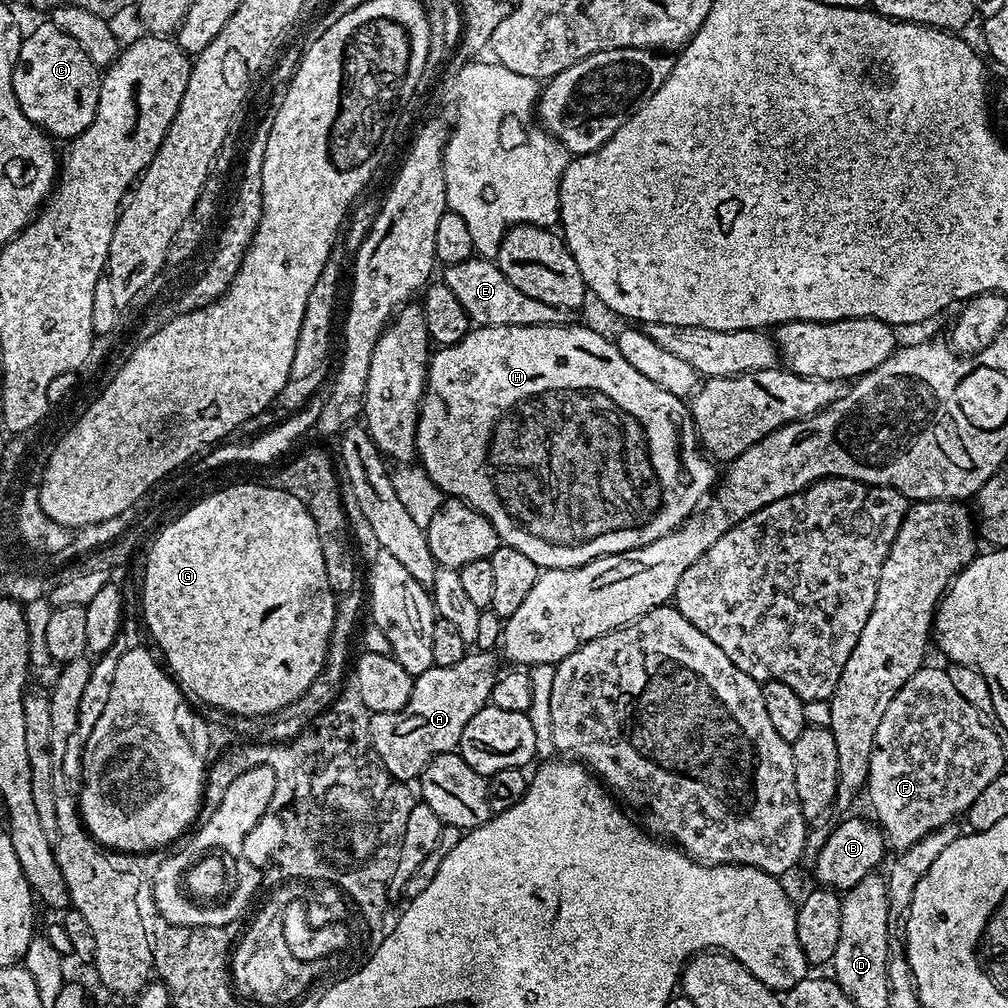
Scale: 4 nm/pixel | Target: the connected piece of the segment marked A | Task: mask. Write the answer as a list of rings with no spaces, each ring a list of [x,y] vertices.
[[[472,650],[462,662],[454,662],[454,666],[434,666],[413,679],[410,698],[402,710],[372,713],[372,749],[393,779],[415,781],[435,756],[453,751],[459,745],[466,722],[492,699],[492,687],[498,675],[494,657],[492,652]]]

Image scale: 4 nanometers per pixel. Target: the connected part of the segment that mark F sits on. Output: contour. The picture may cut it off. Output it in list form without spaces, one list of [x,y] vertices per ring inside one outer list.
[[[921,666],[904,683],[902,690],[898,690],[898,694],[894,694],[890,706],[886,706],[886,714],[882,714],[882,722],[878,722],[878,730],[874,734],[872,742],[866,797],[868,796],[868,804],[872,807],[873,812],[871,815],[884,837],[885,845],[889,849],[896,848],[897,853],[905,852],[910,846],[914,846],[914,842],[926,838],[926,834],[953,823],[957,819],[955,816],[963,817],[967,813],[968,807],[974,802],[974,798],[978,798],[978,794],[982,794],[982,790],[986,790],[986,786],[990,786],[990,782],[994,782],[994,778],[998,778],[998,774],[1005,771],[1006,768],[1006,764],[1004,764],[1006,745],[1000,740],[1000,732],[991,723],[988,725],[984,721],[986,719],[985,713],[978,711],[970,702],[966,702],[966,698],[962,698],[962,694],[958,694],[958,686],[954,686],[952,677],[947,671],[943,672],[940,668],[928,667]]]

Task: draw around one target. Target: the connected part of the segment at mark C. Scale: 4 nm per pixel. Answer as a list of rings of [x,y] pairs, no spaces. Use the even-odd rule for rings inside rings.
[[[50,22],[40,24],[32,33],[25,35],[20,42],[20,53],[12,68],[14,98],[30,122],[34,122],[48,133],[49,137],[81,136],[94,122],[100,97],[101,69],[66,34]]]

